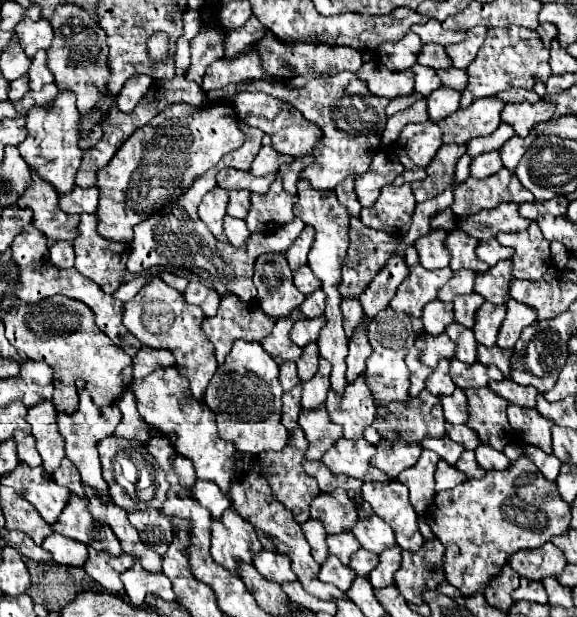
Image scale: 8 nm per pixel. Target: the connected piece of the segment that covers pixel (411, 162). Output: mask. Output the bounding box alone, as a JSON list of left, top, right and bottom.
[396,121,442,169]

